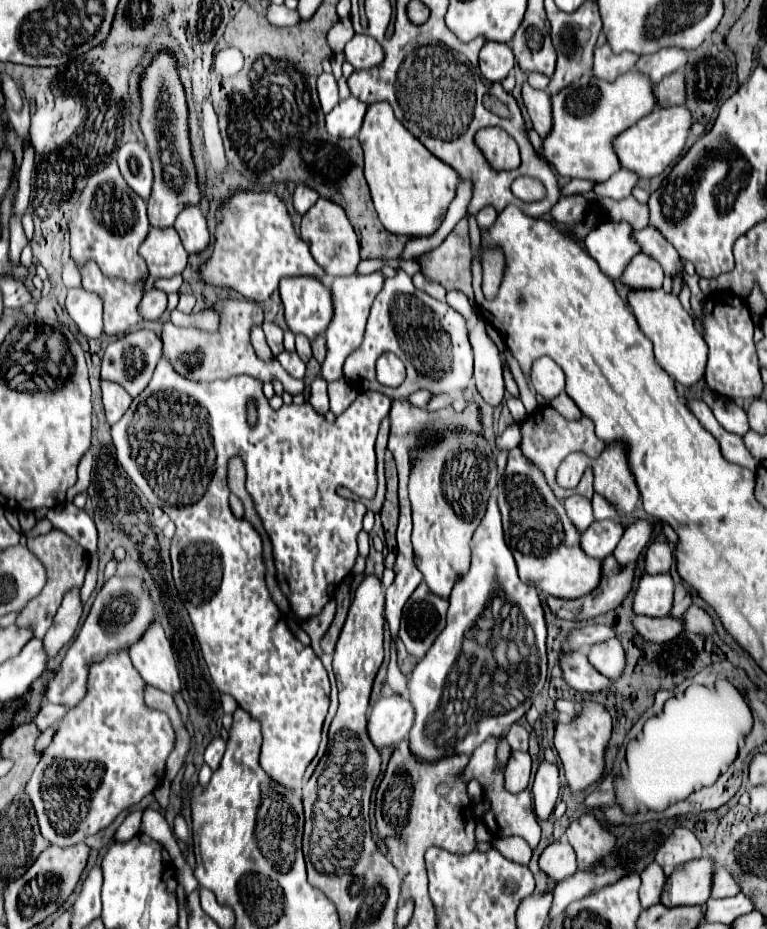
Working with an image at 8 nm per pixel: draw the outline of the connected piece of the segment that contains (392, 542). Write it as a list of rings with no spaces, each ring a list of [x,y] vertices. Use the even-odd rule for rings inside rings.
[[[386,451],[386,501],[382,505],[380,517],[382,525],[386,531],[386,547],[388,555],[384,565],[394,567],[396,561],[396,525],[398,525],[398,515],[400,515],[400,505],[398,505],[398,473],[396,473],[396,463],[390,451]]]

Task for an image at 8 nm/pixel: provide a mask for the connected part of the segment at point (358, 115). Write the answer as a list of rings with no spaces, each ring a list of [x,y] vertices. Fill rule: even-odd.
[[[348,97],[340,101],[328,115],[326,115],[326,129],[334,137],[354,137],[358,135],[366,107],[360,99]]]

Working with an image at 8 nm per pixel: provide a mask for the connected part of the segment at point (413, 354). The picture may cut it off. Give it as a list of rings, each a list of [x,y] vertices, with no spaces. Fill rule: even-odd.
[[[398,271],[396,277],[386,279],[378,293],[368,317],[364,341],[346,357],[342,373],[356,391],[380,391],[390,399],[406,399],[418,389],[428,389],[434,395],[464,391],[472,379],[472,345],[468,341],[466,321],[448,303],[418,291],[412,279],[404,271]],[[384,351],[392,351],[406,365],[408,375],[400,387],[382,387],[376,381],[374,365]]]

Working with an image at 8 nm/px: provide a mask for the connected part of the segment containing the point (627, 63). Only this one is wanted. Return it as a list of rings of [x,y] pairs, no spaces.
[[[604,43],[602,47],[596,47],[594,51],[594,75],[598,79],[606,79],[606,81],[614,81],[616,77],[628,73],[638,61],[638,55],[634,53],[620,53],[614,55],[610,45]]]

